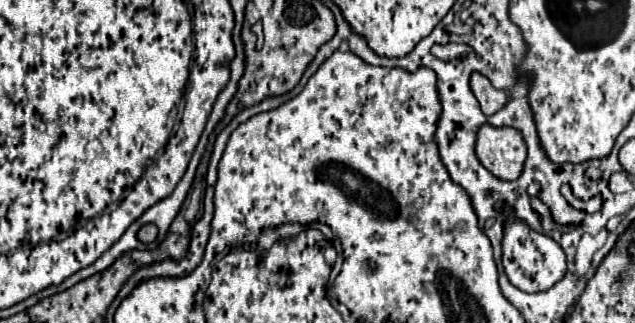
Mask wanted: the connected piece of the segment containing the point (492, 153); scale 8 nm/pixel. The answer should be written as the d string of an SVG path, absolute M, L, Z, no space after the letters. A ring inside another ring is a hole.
M483 124L477 136L477 158L501 180L517 180L527 148L519 130Z

